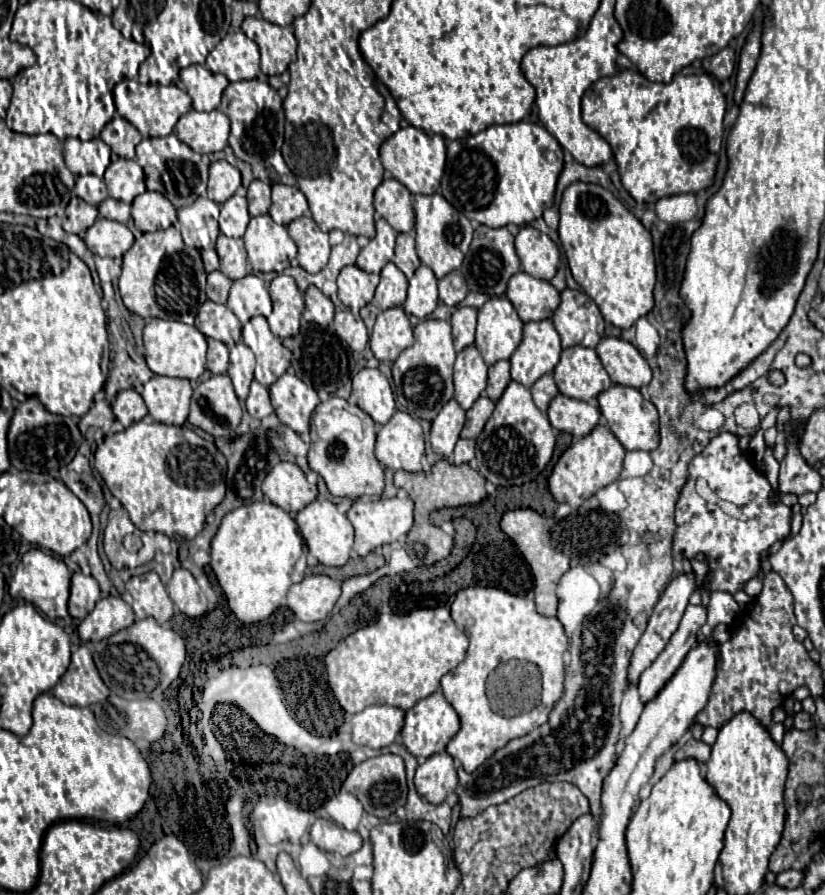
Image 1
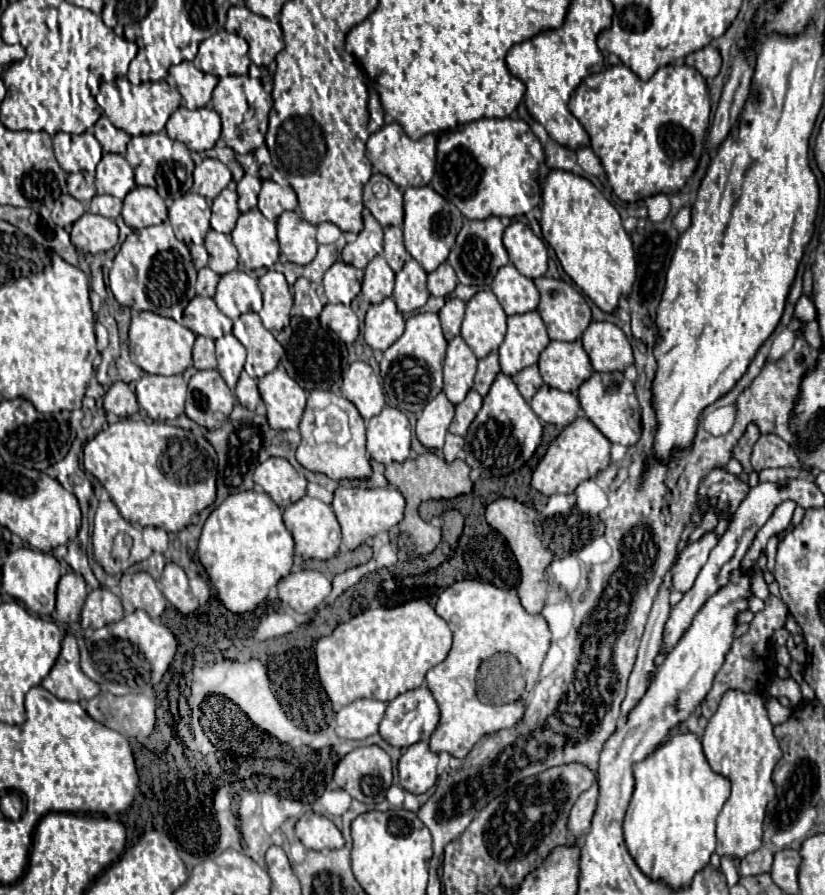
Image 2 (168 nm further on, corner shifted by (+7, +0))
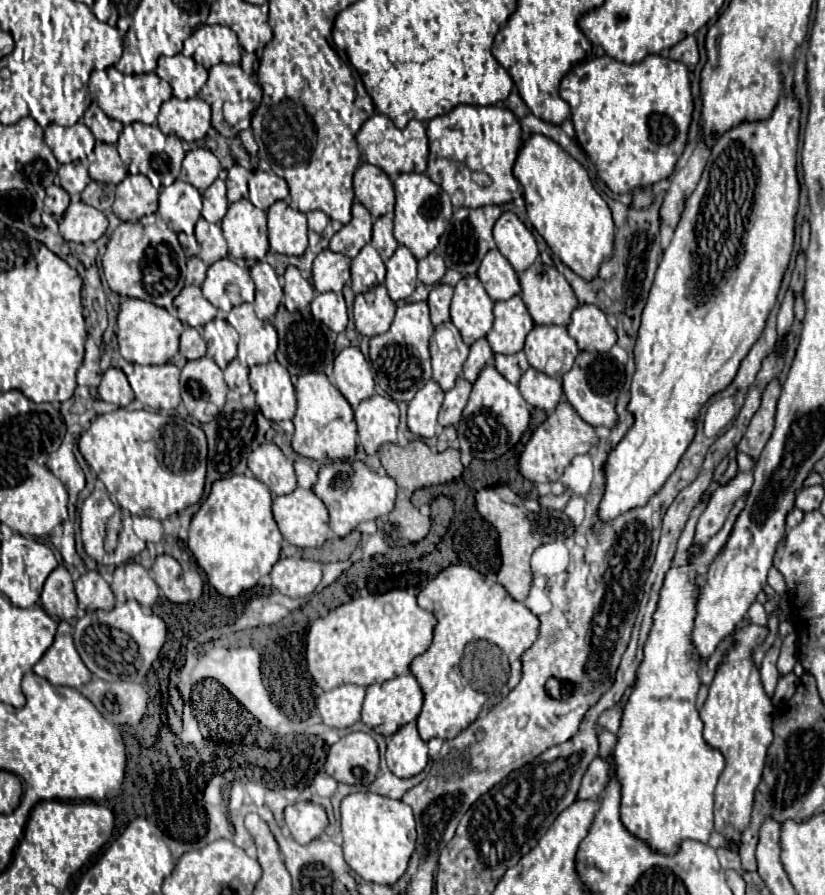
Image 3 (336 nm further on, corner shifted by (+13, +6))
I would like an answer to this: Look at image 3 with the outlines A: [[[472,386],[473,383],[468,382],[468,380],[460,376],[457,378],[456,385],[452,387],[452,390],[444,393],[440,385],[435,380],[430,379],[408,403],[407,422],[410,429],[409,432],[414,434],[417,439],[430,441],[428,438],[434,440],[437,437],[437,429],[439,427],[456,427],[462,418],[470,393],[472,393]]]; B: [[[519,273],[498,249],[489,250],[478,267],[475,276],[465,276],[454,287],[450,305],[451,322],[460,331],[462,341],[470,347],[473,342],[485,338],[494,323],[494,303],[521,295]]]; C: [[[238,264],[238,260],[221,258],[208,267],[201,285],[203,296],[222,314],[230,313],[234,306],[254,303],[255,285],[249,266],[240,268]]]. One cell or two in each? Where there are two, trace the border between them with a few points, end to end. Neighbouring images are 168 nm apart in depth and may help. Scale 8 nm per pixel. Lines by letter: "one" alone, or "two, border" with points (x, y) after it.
A: two, border (445, 393), (437, 416), (437, 424), (439, 426)
B: two, border (477, 275), (485, 292), (494, 302)
C: one

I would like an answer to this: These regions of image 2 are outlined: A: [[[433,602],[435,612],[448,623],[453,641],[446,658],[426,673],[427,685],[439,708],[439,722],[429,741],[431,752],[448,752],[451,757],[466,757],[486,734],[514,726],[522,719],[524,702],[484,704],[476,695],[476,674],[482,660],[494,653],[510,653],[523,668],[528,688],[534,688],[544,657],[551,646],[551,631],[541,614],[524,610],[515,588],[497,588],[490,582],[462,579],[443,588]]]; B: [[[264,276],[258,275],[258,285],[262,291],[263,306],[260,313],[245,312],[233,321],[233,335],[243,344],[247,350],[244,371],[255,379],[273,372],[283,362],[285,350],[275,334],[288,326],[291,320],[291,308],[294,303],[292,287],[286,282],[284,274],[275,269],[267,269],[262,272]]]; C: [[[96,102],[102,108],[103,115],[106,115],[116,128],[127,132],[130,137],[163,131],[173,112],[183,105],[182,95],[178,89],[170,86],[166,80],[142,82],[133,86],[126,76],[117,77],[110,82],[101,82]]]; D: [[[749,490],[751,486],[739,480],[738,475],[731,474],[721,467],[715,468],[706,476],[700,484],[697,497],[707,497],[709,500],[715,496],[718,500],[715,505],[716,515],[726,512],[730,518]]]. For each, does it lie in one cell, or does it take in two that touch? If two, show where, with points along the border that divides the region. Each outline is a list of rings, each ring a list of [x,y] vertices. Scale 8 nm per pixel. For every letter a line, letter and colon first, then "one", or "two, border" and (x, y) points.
A: one
B: two, border (259, 313), (261, 322), (274, 334)
C: one
D: one

